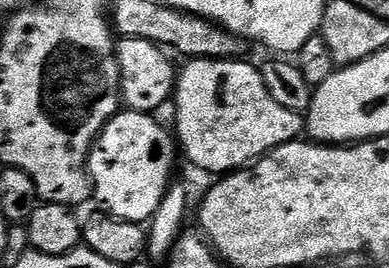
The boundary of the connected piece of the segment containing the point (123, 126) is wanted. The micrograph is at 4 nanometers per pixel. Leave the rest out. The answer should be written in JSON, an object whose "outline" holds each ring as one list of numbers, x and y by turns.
{"outline":[[119,111,102,129,90,152,88,172,92,197,111,217,149,222,172,184,176,141,157,116]]}

